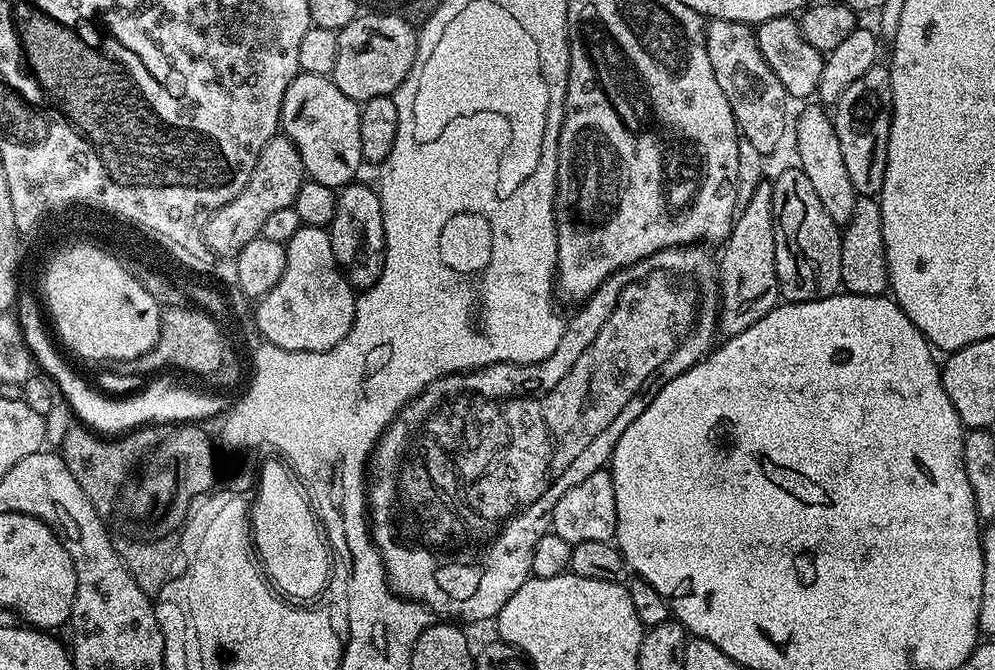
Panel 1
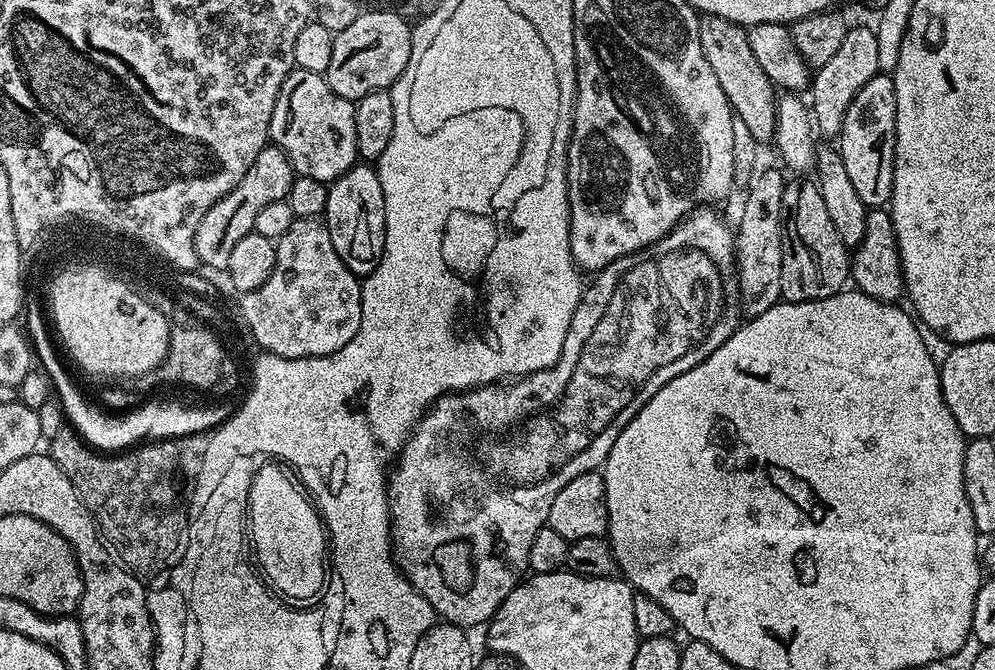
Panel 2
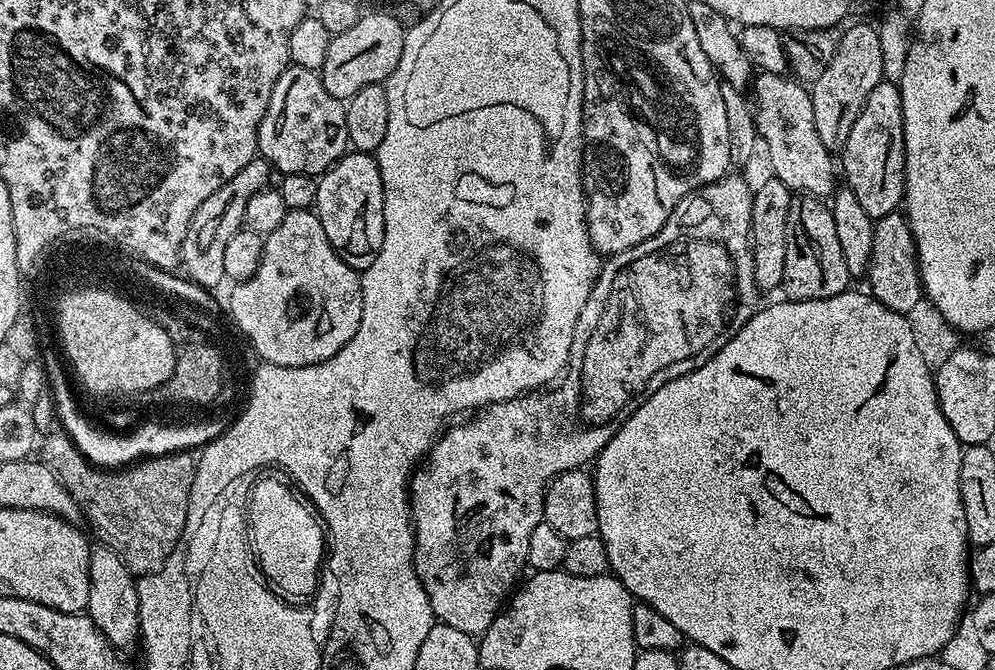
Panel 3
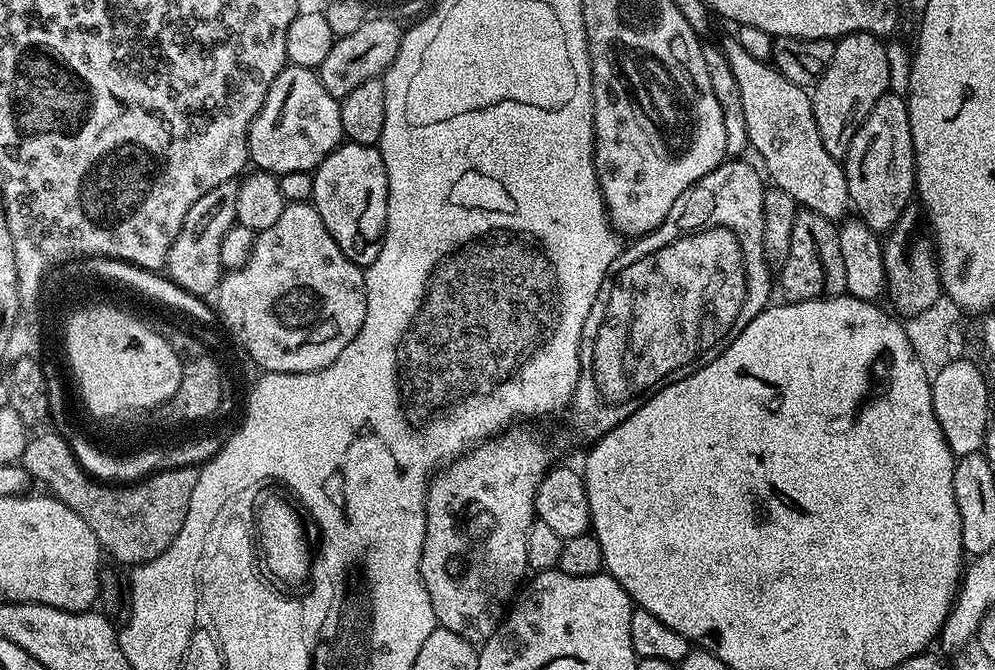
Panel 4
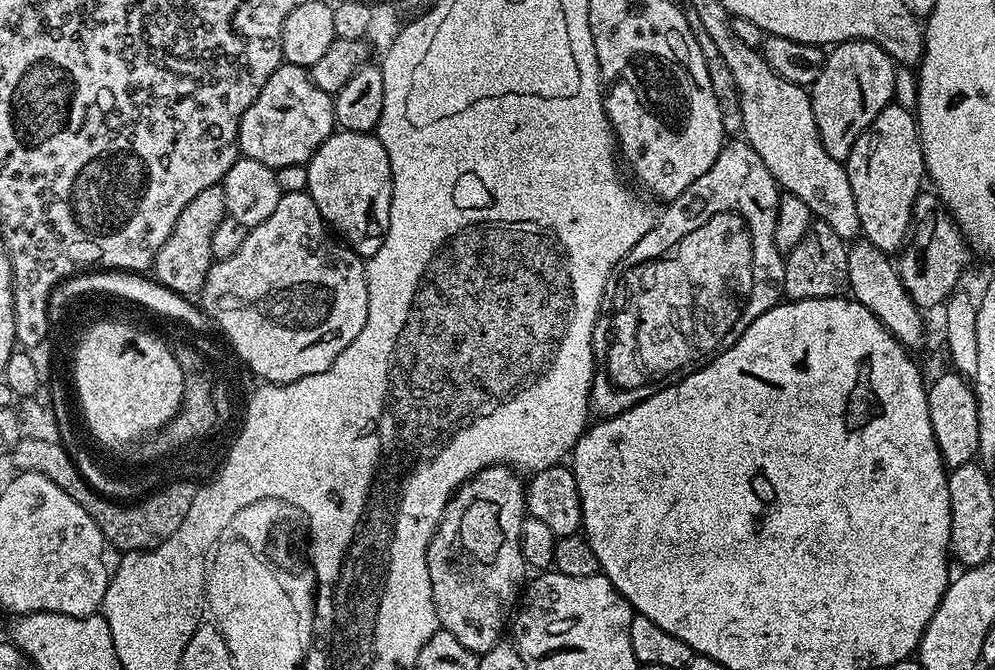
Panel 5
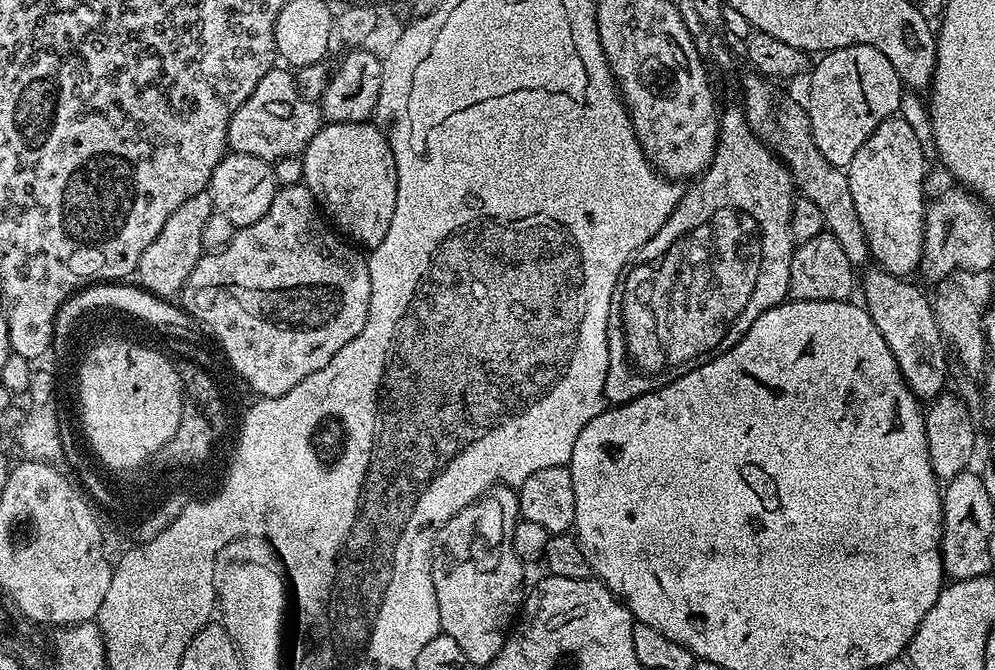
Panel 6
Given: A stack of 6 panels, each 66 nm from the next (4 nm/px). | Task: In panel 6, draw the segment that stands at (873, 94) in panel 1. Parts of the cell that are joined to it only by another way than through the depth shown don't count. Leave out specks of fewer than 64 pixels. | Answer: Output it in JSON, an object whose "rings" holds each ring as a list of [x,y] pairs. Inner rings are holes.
{"rings":[[[897,114],[891,116],[886,122],[882,122],[882,126],[878,126],[878,130],[874,130],[874,134],[870,134],[870,138],[866,138],[866,142],[862,142],[862,147],[859,148],[858,154],[854,154],[854,158],[849,162],[846,169],[848,181],[850,182],[850,195],[854,197],[854,210],[858,214],[858,222],[862,222],[862,230],[866,230],[866,242],[868,243],[871,259],[879,267],[885,268],[890,274],[901,278],[911,277],[911,272],[915,273],[919,269],[920,258],[924,254],[924,210],[926,207],[924,164],[926,164],[926,158],[922,154],[922,145],[918,143],[918,138],[914,135],[914,129]]]}

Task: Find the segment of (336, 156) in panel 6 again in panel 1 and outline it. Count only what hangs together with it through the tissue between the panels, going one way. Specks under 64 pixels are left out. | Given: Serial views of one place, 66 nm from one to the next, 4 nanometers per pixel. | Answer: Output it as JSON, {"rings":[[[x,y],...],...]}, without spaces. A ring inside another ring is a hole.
{"rings":[[[353,182],[339,189],[336,198],[336,213],[330,225],[332,249],[336,261],[343,268],[353,289],[363,290],[374,286],[382,274],[384,265],[384,223],[380,194],[375,187]]]}

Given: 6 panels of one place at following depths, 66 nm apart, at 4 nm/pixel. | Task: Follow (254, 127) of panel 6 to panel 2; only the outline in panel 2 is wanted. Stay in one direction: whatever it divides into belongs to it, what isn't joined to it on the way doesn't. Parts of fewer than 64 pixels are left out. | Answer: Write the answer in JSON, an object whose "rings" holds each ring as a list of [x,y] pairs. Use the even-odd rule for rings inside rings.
{"rings":[[[295,67],[286,82],[282,82],[282,90],[278,90],[278,102],[274,102],[274,114],[270,114],[268,139],[283,148],[296,176],[314,178],[329,185],[358,163],[355,109],[353,101],[338,98],[338,94],[330,90],[321,73]]]}

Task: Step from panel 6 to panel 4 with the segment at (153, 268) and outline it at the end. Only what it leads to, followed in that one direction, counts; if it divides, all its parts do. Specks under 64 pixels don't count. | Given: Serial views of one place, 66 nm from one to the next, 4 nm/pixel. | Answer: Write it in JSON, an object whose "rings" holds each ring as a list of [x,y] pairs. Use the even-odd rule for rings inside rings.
{"rings":[[[229,182],[214,186],[210,194],[202,194],[202,198],[190,206],[190,214],[186,214],[186,222],[182,222],[182,230],[178,230],[178,238],[174,238],[170,246],[166,275],[192,295],[211,297],[220,284],[220,247],[222,238],[226,238],[226,230],[237,223],[236,193],[237,185]]]}

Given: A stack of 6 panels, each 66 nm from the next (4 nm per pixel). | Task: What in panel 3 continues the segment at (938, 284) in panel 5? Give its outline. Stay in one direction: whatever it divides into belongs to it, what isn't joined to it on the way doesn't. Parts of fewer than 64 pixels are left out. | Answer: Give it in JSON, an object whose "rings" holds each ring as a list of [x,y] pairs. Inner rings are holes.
{"rings":[[[897,210],[874,223],[874,246],[870,249],[870,262],[866,273],[867,291],[882,306],[895,312],[914,310],[922,302],[920,267],[916,261],[916,243],[908,225],[908,217]]]}

